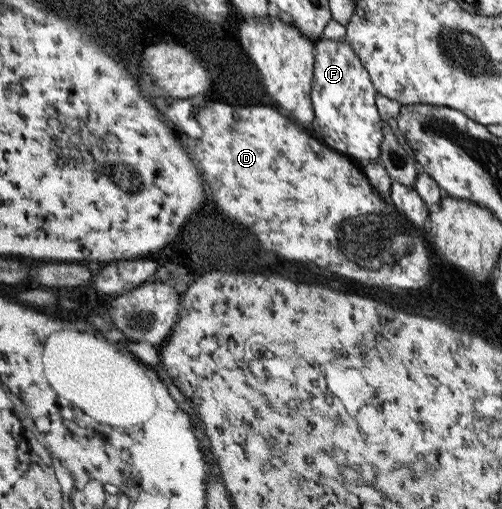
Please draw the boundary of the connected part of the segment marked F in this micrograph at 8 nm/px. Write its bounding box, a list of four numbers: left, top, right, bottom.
[310,39,385,167]

